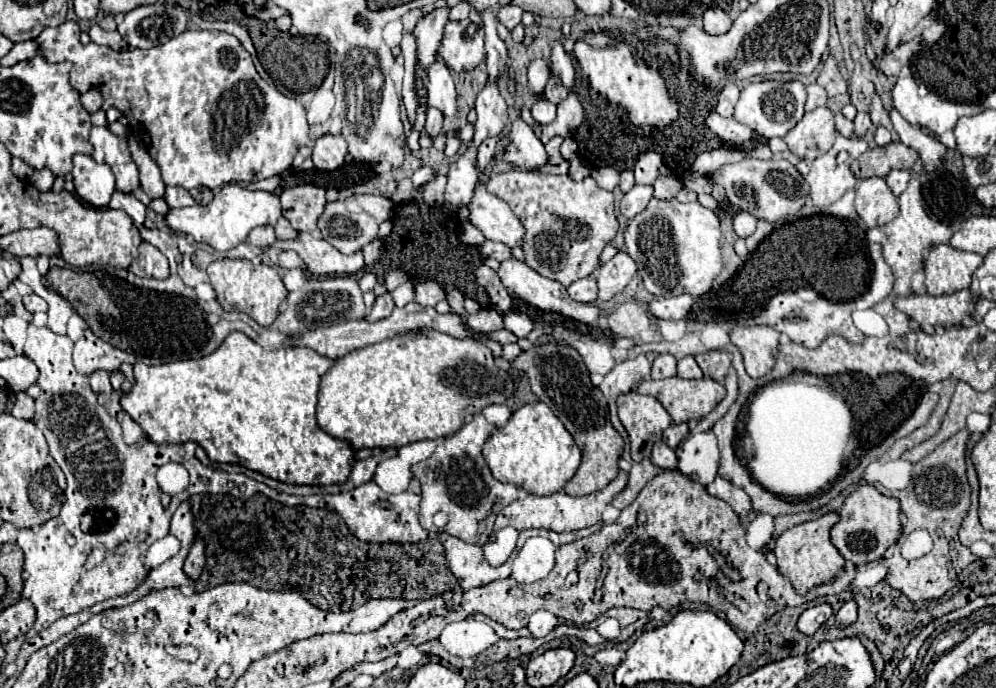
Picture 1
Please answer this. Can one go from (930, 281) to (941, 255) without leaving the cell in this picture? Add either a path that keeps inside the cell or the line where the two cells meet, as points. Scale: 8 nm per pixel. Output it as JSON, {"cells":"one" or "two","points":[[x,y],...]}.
{"cells":"one","points":[[932,268]]}

